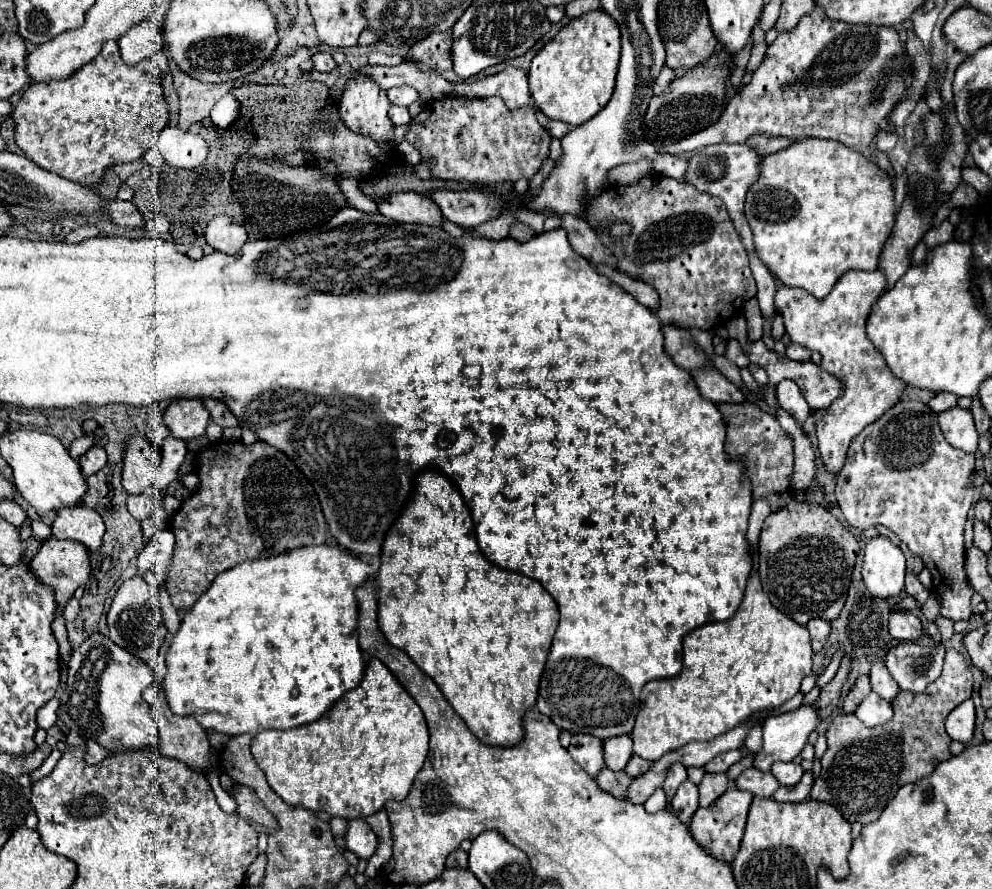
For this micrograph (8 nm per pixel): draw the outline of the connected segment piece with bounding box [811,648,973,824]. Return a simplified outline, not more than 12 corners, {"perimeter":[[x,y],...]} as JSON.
{"perimeter":[[947,650],[893,718],[839,714],[811,798],[869,824],[897,790],[951,758],[949,712],[971,698],[967,658]]}

